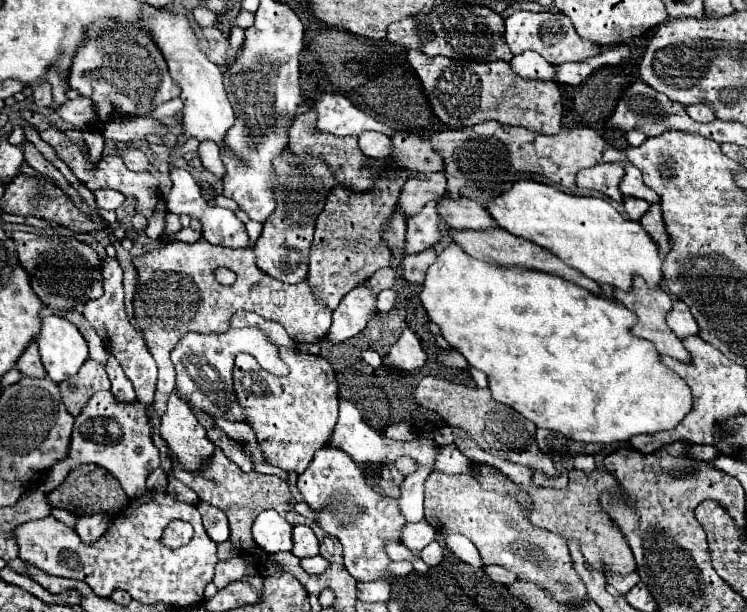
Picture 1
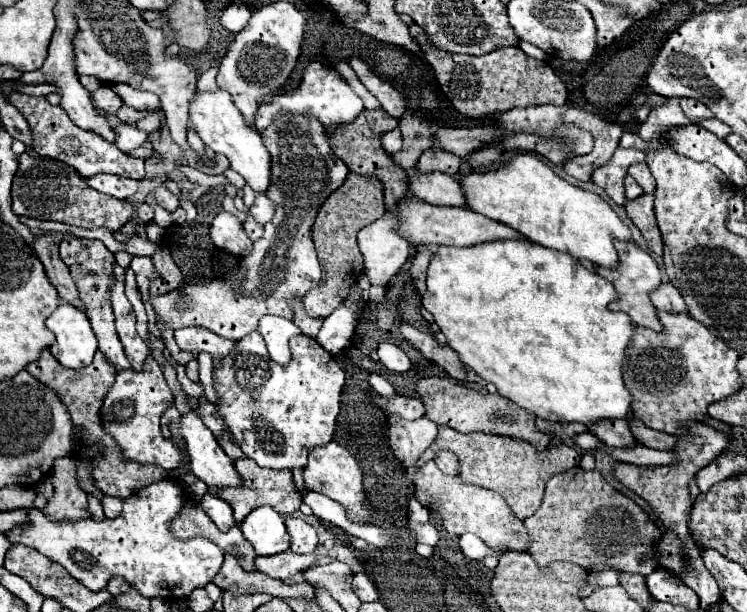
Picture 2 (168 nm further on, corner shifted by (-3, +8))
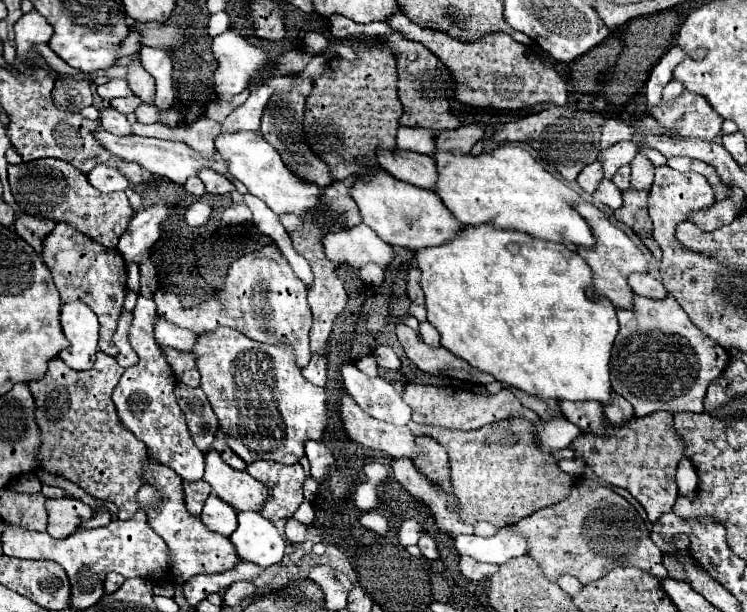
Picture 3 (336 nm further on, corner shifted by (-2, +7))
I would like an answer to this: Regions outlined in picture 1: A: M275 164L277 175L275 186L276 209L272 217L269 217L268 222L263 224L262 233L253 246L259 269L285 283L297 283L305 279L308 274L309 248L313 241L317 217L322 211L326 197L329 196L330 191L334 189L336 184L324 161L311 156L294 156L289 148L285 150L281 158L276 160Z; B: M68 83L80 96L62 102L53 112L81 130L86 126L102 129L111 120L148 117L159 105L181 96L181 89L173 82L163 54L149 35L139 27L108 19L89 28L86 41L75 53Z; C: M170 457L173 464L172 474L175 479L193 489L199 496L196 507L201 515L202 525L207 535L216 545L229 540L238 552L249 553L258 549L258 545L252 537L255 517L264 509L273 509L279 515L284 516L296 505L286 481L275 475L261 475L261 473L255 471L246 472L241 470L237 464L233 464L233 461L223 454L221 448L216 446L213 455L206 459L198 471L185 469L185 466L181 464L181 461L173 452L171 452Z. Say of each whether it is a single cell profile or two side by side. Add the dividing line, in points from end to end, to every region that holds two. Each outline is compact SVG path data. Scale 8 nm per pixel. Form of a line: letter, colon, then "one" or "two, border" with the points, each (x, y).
A: one
B: two, border (80, 96), (85, 96), (92, 103), (93, 119), (89, 123), (90, 125)
C: two, border (199, 500), (204, 500), (224, 512), (229, 526), (229, 539)

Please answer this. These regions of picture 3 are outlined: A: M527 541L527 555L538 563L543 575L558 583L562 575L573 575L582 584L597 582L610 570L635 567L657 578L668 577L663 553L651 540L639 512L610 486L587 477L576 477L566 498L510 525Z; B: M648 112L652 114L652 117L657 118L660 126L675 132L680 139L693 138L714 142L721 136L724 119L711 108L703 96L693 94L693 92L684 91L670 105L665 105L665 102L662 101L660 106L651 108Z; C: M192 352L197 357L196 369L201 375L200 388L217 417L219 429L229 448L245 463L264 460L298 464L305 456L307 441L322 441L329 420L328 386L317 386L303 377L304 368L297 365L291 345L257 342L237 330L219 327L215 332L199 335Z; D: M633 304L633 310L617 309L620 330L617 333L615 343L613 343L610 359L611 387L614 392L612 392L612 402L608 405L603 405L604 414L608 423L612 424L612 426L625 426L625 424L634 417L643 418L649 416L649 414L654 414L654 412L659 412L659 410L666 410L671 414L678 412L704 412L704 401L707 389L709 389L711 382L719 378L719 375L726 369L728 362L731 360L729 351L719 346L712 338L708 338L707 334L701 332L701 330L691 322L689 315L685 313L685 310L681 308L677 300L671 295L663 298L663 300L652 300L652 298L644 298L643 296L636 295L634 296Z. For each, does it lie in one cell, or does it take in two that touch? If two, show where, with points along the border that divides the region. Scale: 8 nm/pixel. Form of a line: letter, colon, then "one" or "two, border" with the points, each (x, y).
A: one
B: one
C: one
D: two, border (614, 392), (620, 395), (632, 407), (634, 416)

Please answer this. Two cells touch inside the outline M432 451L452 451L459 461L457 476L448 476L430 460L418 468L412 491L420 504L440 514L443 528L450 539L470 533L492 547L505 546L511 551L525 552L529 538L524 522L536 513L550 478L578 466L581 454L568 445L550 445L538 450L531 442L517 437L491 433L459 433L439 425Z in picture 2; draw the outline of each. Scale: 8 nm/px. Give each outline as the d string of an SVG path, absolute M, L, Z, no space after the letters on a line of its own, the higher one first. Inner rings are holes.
M446 425L438 427L439 433L430 449L452 451L459 461L457 476L462 482L501 495L516 520L525 520L536 513L543 502L546 482L556 475L577 467L581 458L578 448L561 443L538 450L531 445L531 442L517 437L481 432L459 433Z
M430 460L418 468L411 485L413 495L420 504L440 514L443 528L450 539L454 537L454 540L457 540L462 535L470 533L482 539L486 545L496 548L505 546L511 551L525 552L525 548L529 546L523 520L513 517L512 510L501 495L477 488L476 485L464 484L458 476L442 473L435 460Z

